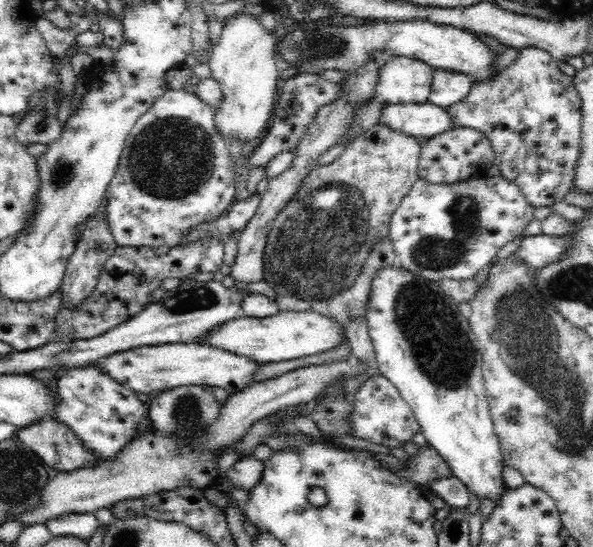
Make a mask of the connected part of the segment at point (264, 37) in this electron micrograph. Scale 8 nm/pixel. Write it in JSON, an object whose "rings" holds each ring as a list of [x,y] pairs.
{"rings":[[[230,17],[229,21],[224,22],[220,40],[213,46],[208,64],[213,78],[218,81],[223,93],[223,100],[216,109],[214,122],[216,128],[227,140],[238,136],[238,140],[248,142],[248,140],[256,138],[260,132],[267,130],[275,106],[272,102],[276,102],[272,98],[276,94],[276,76],[279,73],[279,70],[276,70],[277,60],[274,58],[275,44],[274,36],[270,35],[256,18]]]}

